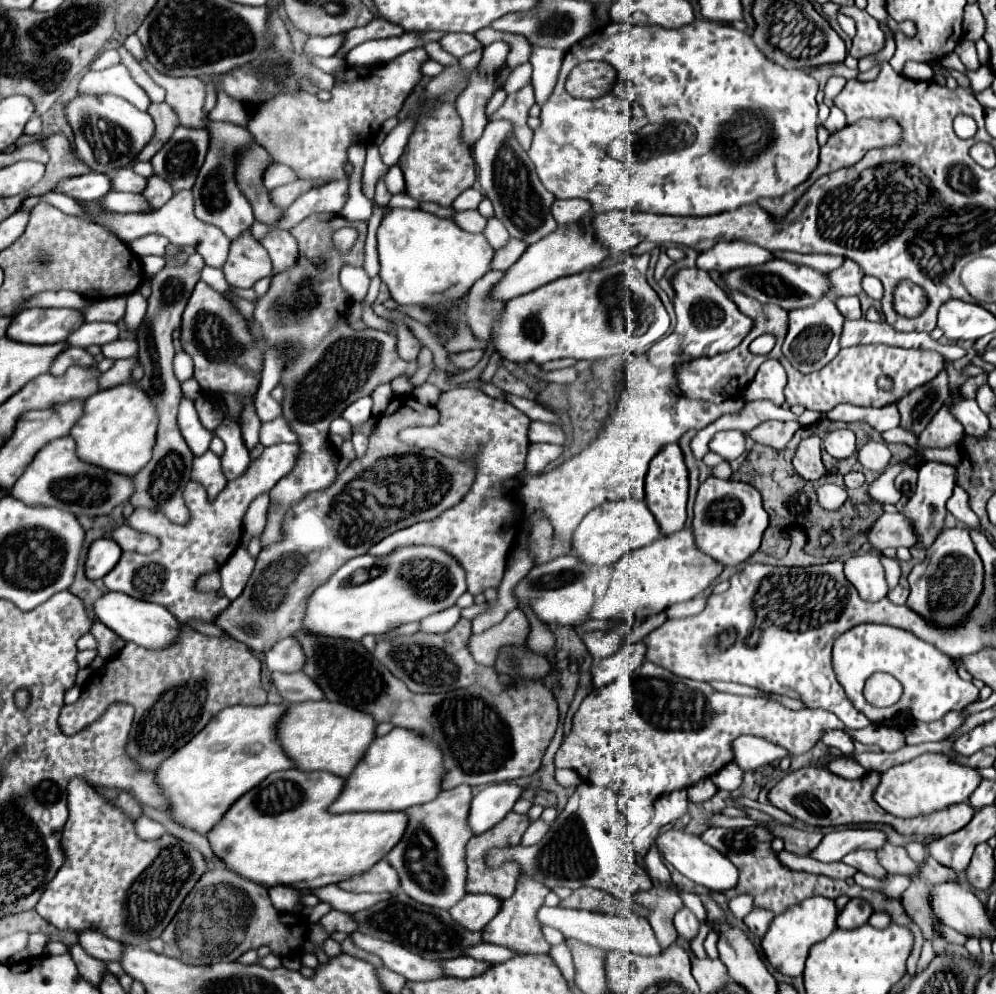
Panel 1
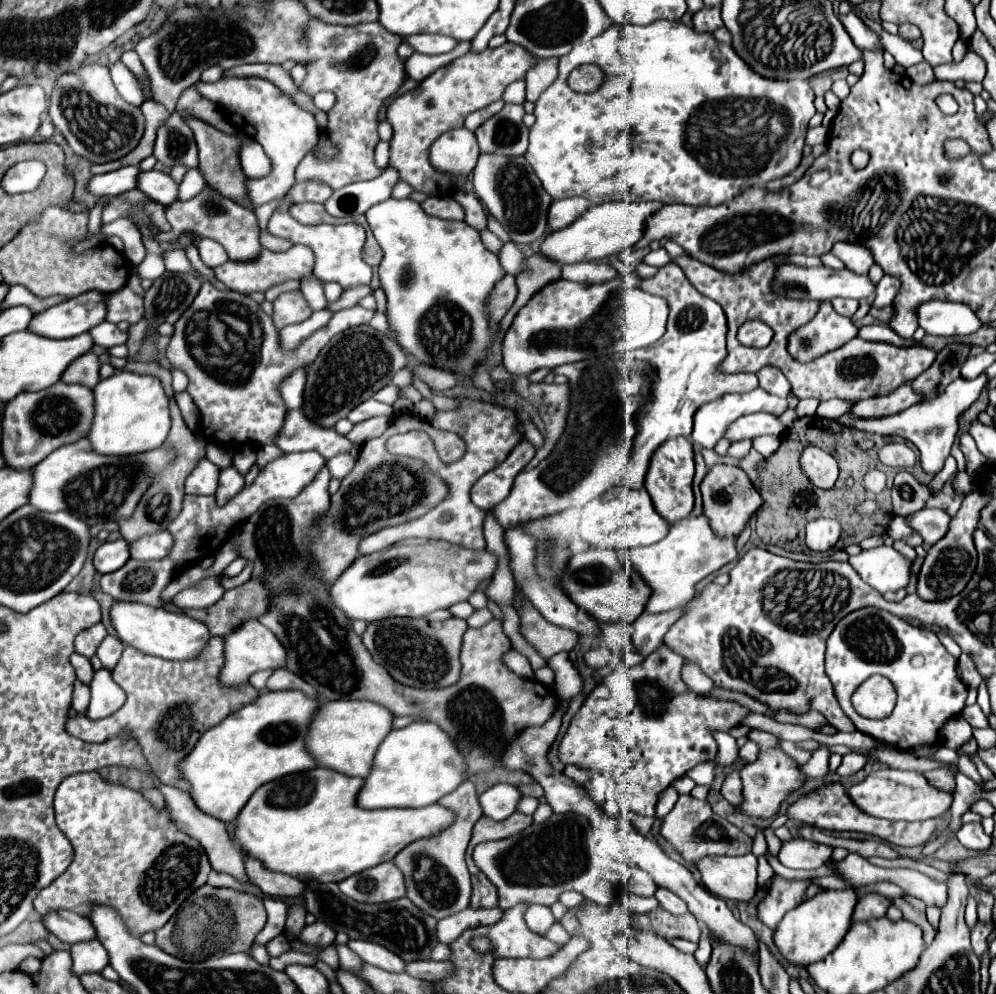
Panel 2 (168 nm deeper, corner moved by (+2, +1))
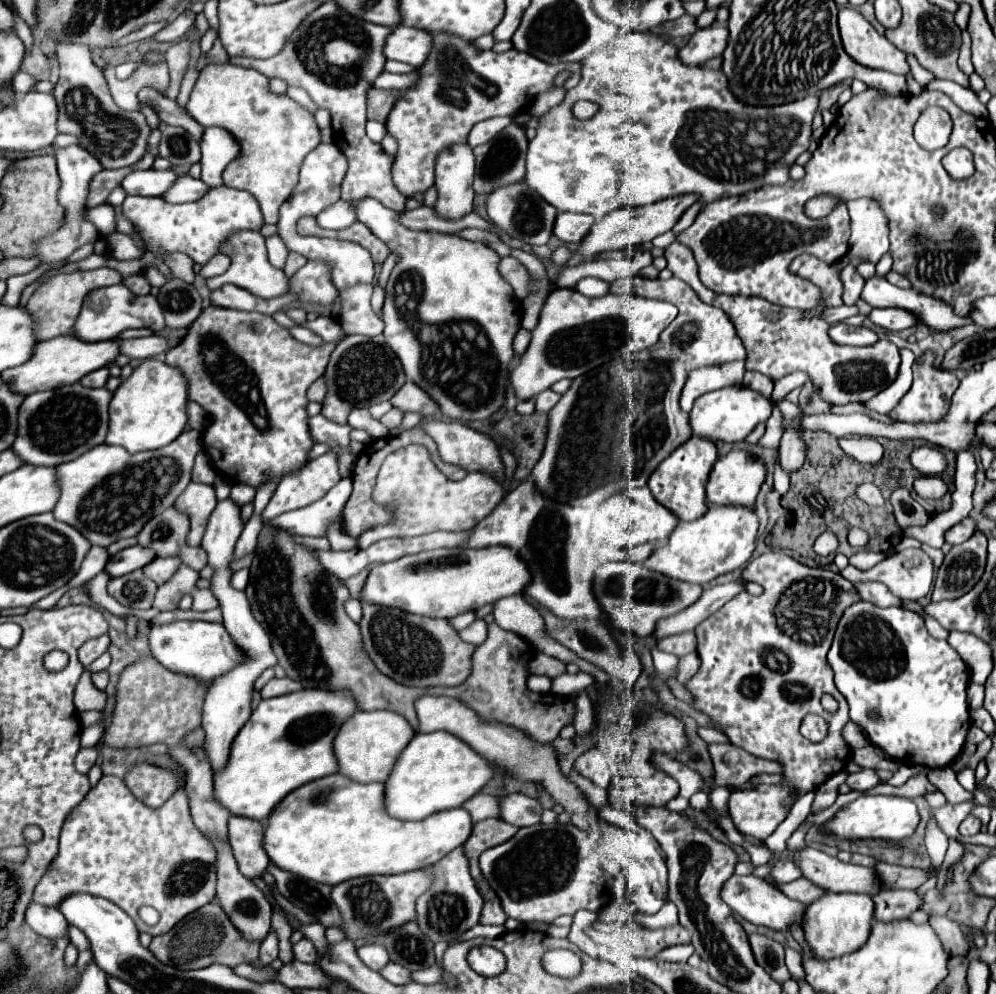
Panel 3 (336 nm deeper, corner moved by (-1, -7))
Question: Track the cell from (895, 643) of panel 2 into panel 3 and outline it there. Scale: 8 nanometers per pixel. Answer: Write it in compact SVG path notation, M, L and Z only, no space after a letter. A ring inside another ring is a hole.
M857 602L853 604L851 608L847 608L847 612L843 614L843 618L839 620L839 626L837 626L837 632L835 632L835 640L831 644L831 650L827 654L827 660L835 672L835 686L837 690L845 696L845 700L849 702L849 708L851 708L851 720L855 724L859 724L869 740L879 746L885 754L889 754L893 760L897 762L905 762L905 760L911 760L911 762L905 762L905 764L925 764L925 768L943 768L947 766L949 762L953 762L957 758L957 754L961 754L961 748L965 744L965 736L971 728L971 718L969 718L969 708L967 708L967 702L965 702L965 690L967 690L967 684L969 684L969 668L967 664L961 660L961 656L955 652L955 648L951 648L951 644L947 640L935 640L925 624L923 624L923 618L911 610L905 610L905 608L879 608L871 602ZM869 710L877 710L879 712L879 720L871 720L867 718L867 712Z

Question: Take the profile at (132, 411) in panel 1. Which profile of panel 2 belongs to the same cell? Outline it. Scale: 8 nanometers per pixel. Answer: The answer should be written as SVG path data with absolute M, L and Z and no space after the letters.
M120 370L114 376L98 382L94 388L94 398L96 416L88 440L98 454L130 456L164 444L170 432L170 410L168 396L156 376Z

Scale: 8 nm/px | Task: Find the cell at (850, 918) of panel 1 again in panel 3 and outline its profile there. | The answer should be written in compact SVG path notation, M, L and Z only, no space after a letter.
M887 890L873 896L875 902L875 920L879 922L893 922L909 918L909 914L919 908L921 900L915 890Z

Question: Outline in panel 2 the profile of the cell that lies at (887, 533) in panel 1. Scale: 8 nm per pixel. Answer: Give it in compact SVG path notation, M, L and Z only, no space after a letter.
M924 508L924 510L908 516L908 520L910 520L912 528L922 534L924 546L930 548L948 532L950 514L940 508Z

